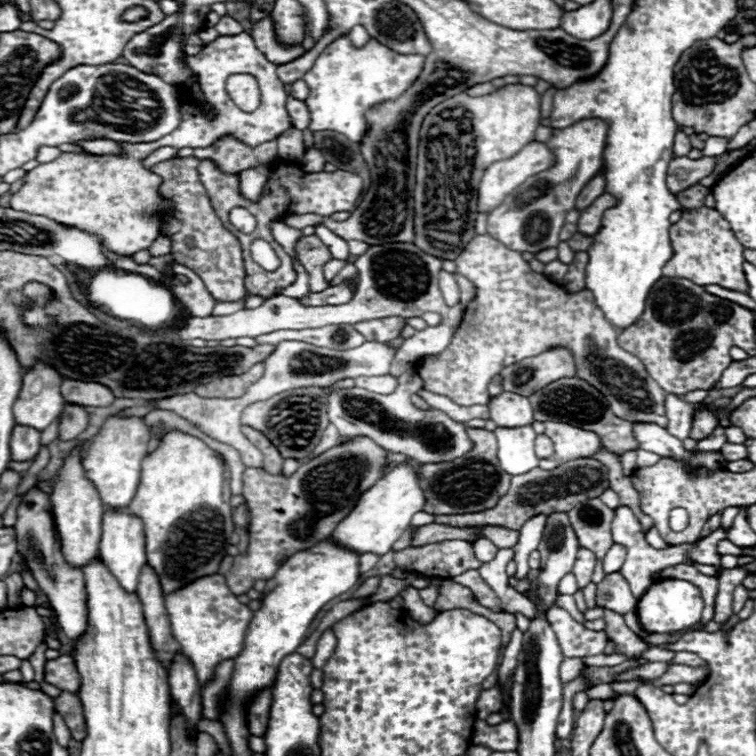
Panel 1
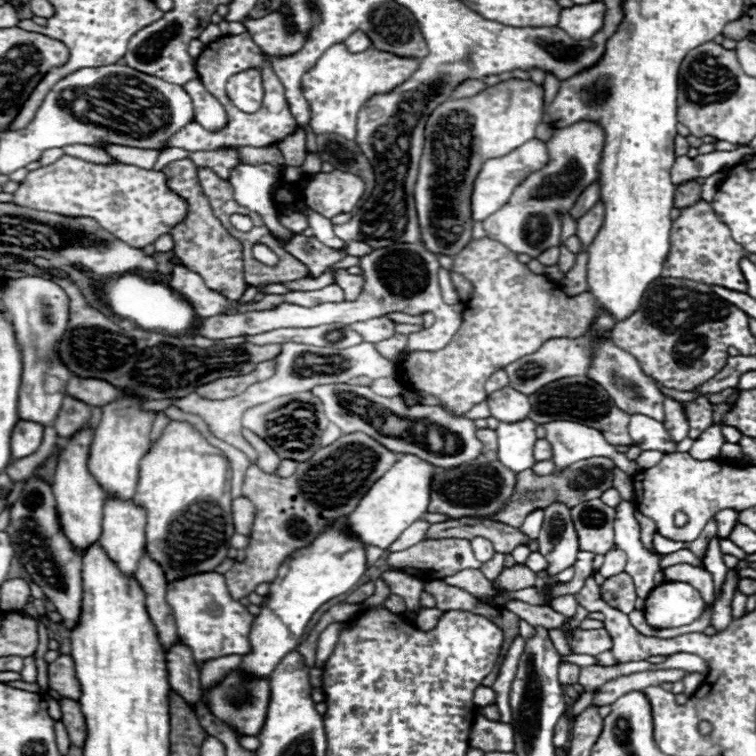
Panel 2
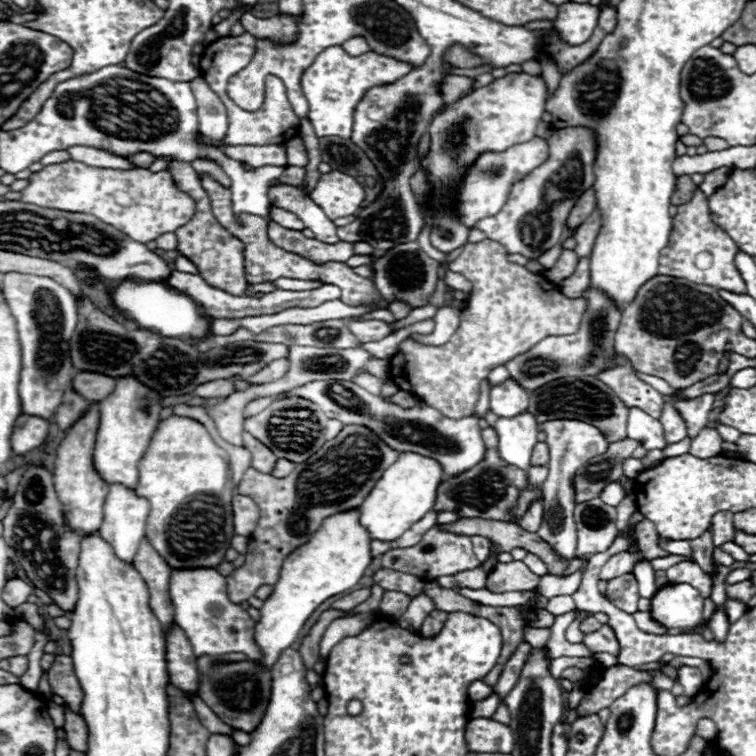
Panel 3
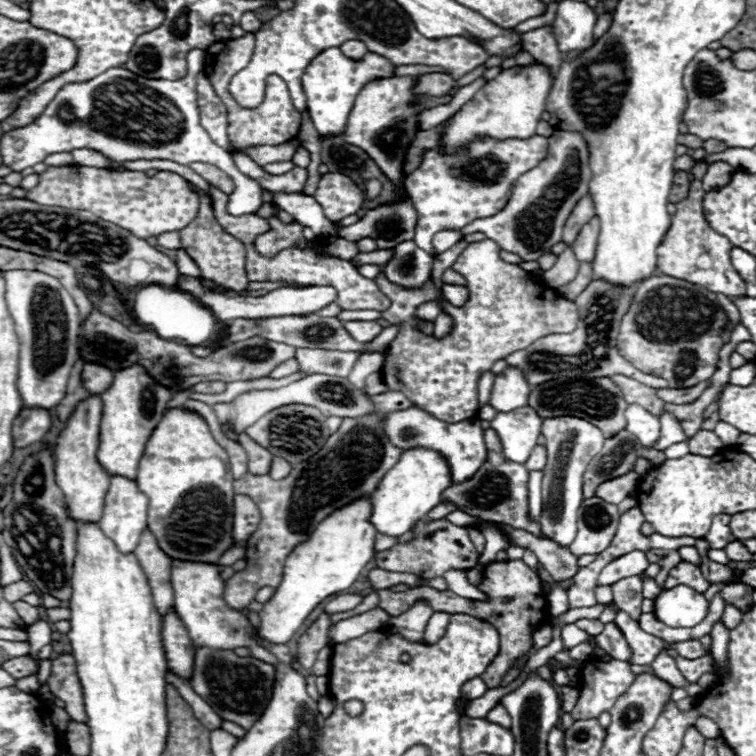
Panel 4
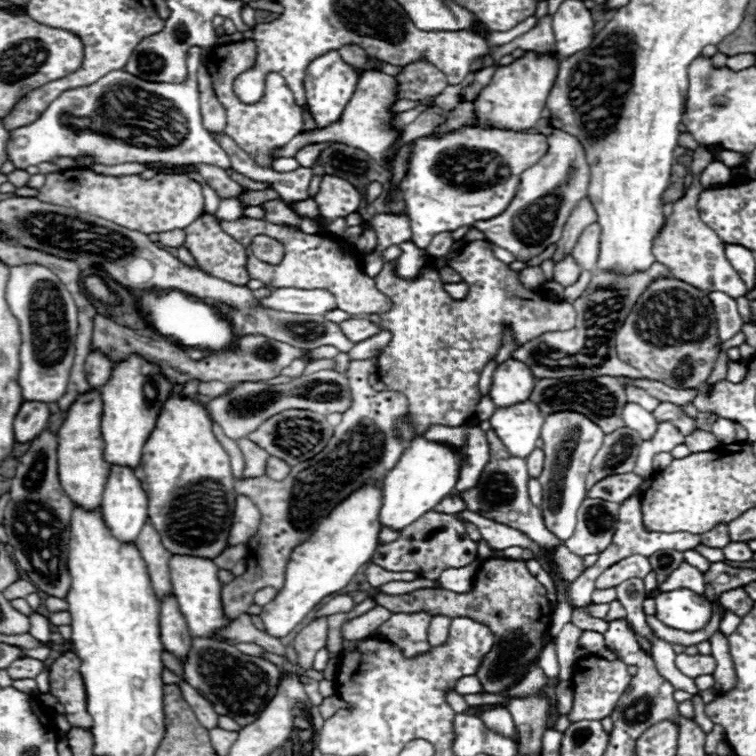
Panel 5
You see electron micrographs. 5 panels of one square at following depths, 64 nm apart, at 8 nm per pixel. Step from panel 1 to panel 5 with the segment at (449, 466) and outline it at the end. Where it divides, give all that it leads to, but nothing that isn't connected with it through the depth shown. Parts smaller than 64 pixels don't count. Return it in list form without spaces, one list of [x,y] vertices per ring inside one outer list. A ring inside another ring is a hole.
[[[494,430],[486,432],[486,440],[488,440],[488,446],[490,446],[490,462],[484,466],[478,484],[472,490],[456,492],[464,500],[466,508],[472,510],[472,512],[478,512],[484,518],[496,520],[500,524],[506,524],[514,530],[520,530],[520,532],[528,534],[540,546],[562,544],[560,540],[556,540],[556,536],[552,536],[552,532],[548,532],[548,528],[544,526],[540,510],[528,498],[526,460],[524,458],[512,458],[508,454],[508,450],[504,450],[500,438],[496,438]]]

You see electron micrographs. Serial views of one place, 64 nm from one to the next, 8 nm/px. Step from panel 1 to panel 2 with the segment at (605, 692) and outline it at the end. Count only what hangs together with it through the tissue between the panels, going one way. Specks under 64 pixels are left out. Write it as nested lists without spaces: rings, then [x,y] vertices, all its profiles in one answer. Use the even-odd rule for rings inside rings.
[[[584,692],[581,697],[573,704],[570,710],[571,717],[575,717],[582,712],[594,700],[596,692]]]

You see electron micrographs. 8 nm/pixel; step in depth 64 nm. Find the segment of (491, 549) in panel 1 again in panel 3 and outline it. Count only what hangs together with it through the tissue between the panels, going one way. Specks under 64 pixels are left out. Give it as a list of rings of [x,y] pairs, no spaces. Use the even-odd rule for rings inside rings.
[[[474,536],[474,538],[472,538],[472,544],[474,544],[474,554],[476,554],[476,558],[478,558],[480,562],[486,562],[488,556],[490,556],[490,542],[488,542],[486,538]]]

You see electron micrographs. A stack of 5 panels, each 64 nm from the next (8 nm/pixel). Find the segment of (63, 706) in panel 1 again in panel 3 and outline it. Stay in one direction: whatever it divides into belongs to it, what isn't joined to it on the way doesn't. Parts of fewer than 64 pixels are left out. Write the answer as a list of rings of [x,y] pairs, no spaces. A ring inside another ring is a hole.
[[[64,704],[64,730],[66,730],[66,740],[70,744],[72,750],[78,752],[86,752],[88,748],[88,730],[86,730],[86,722],[82,718],[82,714],[72,712],[66,704]]]

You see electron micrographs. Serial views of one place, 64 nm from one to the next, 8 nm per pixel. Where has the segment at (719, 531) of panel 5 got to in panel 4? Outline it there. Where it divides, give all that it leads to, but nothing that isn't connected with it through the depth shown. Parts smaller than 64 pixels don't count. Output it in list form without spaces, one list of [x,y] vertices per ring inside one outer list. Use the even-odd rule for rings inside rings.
[[[718,514],[712,520],[712,526],[704,538],[710,542],[710,548],[724,548],[728,542],[736,540],[734,534],[730,532],[730,516]]]

